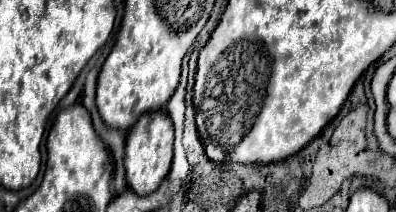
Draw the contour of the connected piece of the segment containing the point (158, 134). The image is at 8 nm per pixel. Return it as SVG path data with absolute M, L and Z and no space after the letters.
M164 109L142 115L138 123L128 131L128 139L126 139L124 165L126 165L128 187L132 187L138 195L150 195L152 191L156 191L162 179L170 171L172 143L174 143L174 127L170 115Z

